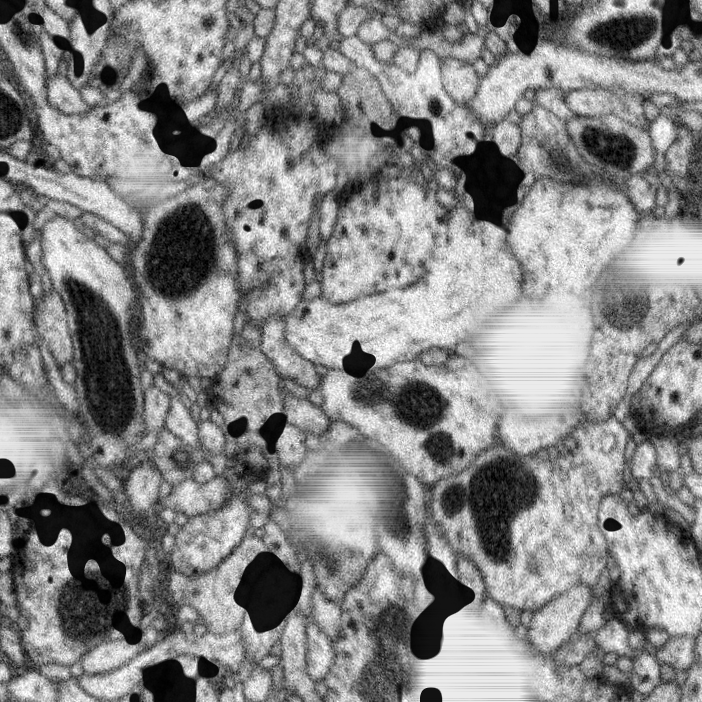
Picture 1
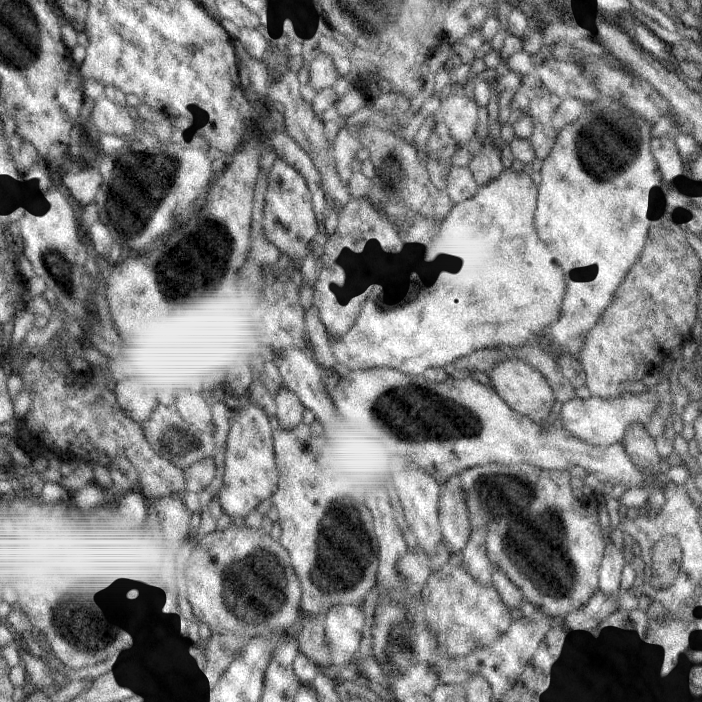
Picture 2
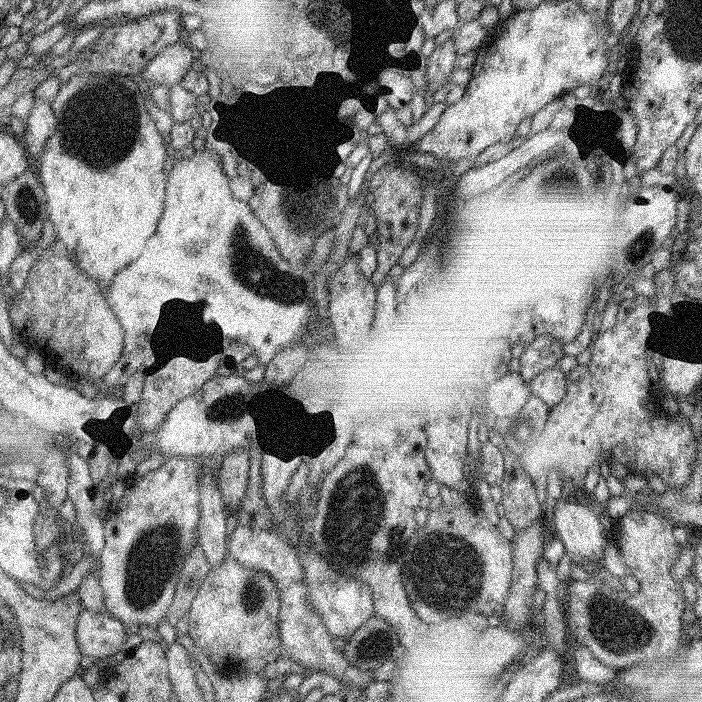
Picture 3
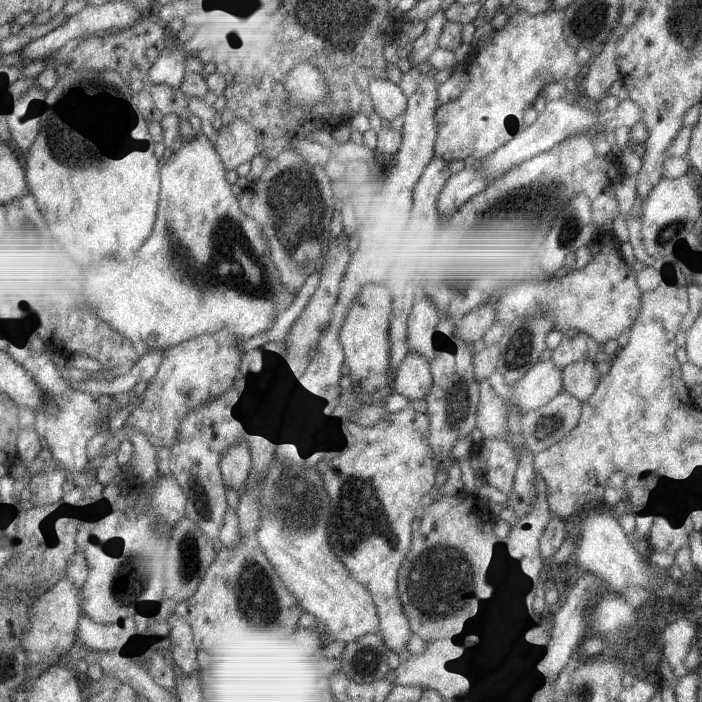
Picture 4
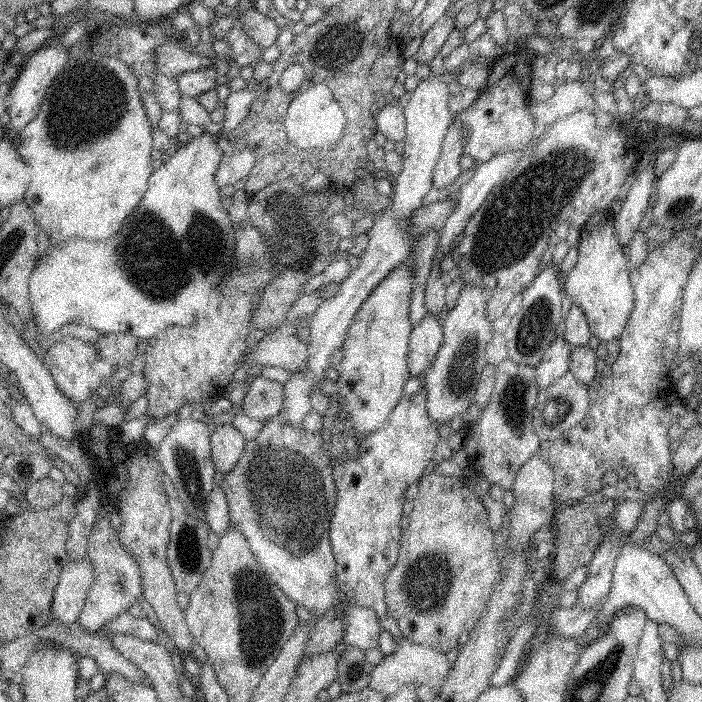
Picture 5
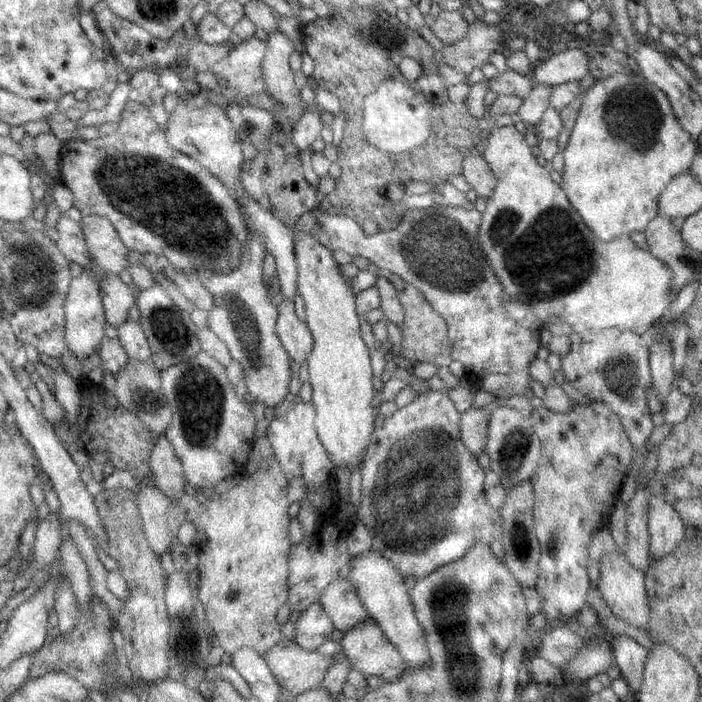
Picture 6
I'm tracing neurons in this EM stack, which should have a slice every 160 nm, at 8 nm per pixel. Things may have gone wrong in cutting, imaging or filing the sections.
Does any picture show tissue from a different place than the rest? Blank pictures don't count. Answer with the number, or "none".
none

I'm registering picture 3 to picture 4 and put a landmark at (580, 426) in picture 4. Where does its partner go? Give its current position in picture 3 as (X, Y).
(557, 422)

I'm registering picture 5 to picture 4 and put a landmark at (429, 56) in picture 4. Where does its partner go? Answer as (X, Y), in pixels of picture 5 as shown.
(428, 73)

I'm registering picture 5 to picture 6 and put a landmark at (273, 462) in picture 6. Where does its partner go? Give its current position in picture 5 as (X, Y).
(430, 456)

